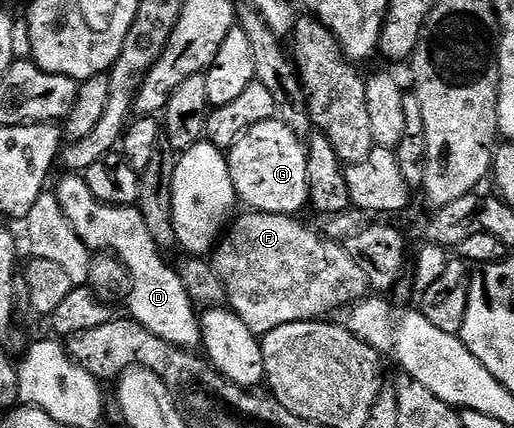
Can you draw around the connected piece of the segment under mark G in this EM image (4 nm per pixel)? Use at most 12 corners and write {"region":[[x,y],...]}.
{"region":[[282,119],[226,154],[248,210],[308,208],[307,150]]}

